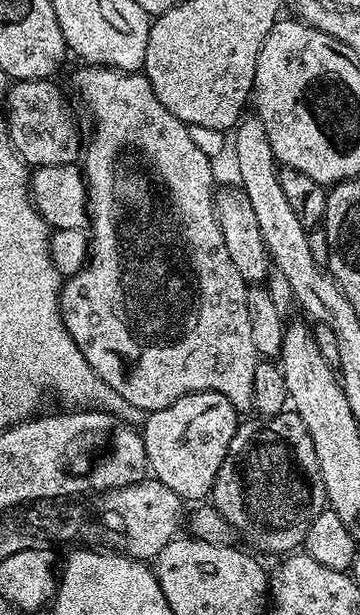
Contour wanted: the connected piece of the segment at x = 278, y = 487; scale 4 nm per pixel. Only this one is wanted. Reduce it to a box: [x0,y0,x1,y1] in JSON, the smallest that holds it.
[210,412,326,556]

